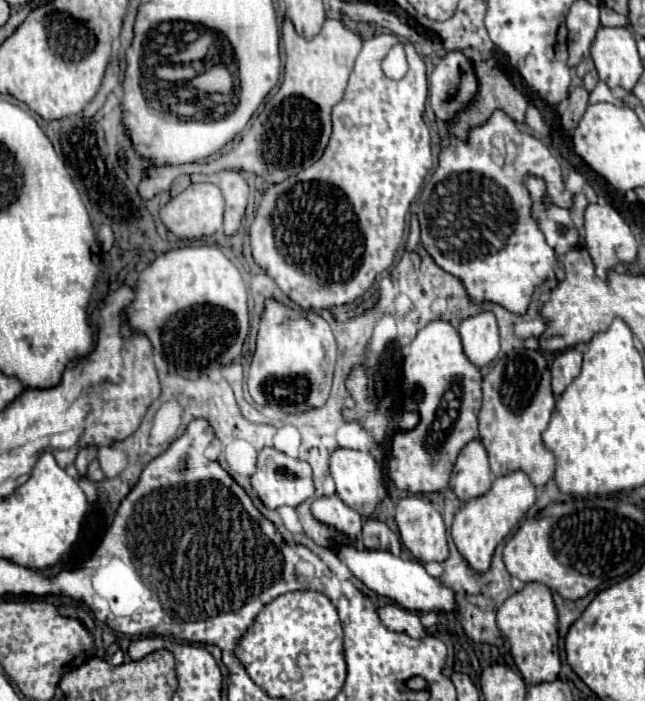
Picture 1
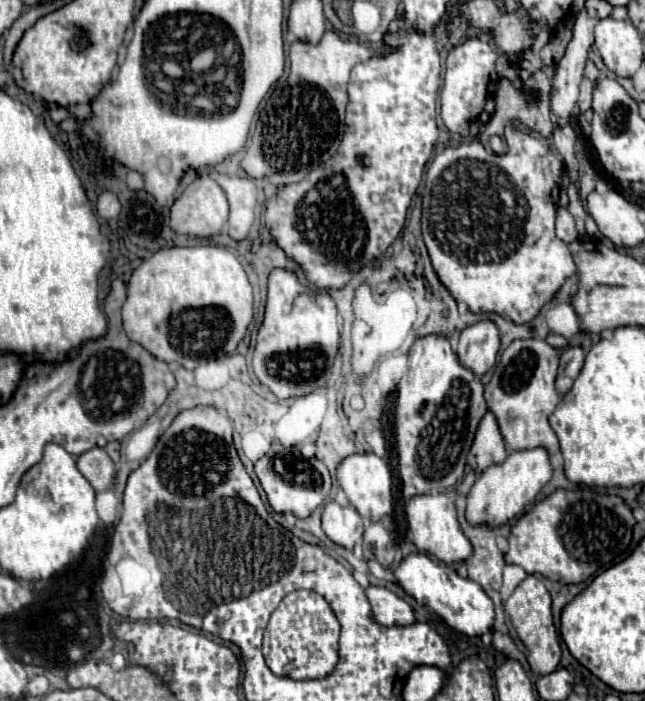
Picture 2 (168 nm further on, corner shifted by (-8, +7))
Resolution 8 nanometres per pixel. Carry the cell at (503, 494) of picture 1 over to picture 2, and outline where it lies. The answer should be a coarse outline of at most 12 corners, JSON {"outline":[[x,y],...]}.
{"outline":[[543,447],[487,467],[467,497],[473,525],[507,523],[551,479]]}

